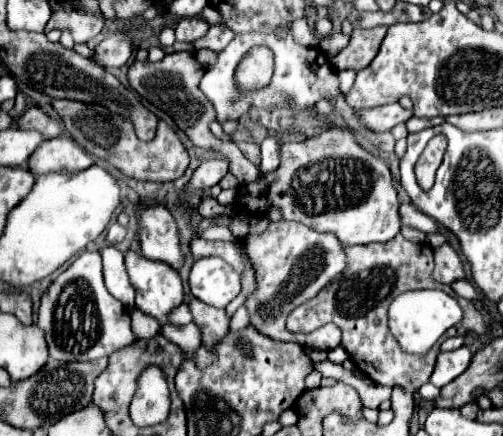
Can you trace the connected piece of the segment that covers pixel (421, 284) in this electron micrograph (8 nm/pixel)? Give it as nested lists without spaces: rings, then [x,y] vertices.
[[[397,234],[393,240],[385,244],[349,246],[345,248],[345,252],[347,252],[347,268],[315,298],[297,306],[287,318],[287,328],[291,332],[313,332],[315,328],[327,322],[337,324],[343,332],[341,346],[347,350],[357,370],[363,372],[367,378],[371,378],[375,384],[389,388],[397,386],[409,394],[415,394],[425,382],[429,382],[435,360],[439,356],[439,344],[437,344],[429,354],[413,358],[391,336],[391,330],[387,328],[387,308],[391,300],[395,300],[395,296],[399,296],[401,292],[417,290],[417,288],[439,288],[459,302],[459,306],[465,310],[467,330],[447,330],[441,340],[449,336],[463,336],[467,332],[475,332],[475,334],[487,332],[485,318],[473,306],[473,302],[457,296],[451,286],[439,284],[433,278],[435,260],[433,260],[433,248],[429,244],[415,244],[405,240],[401,234]]]

